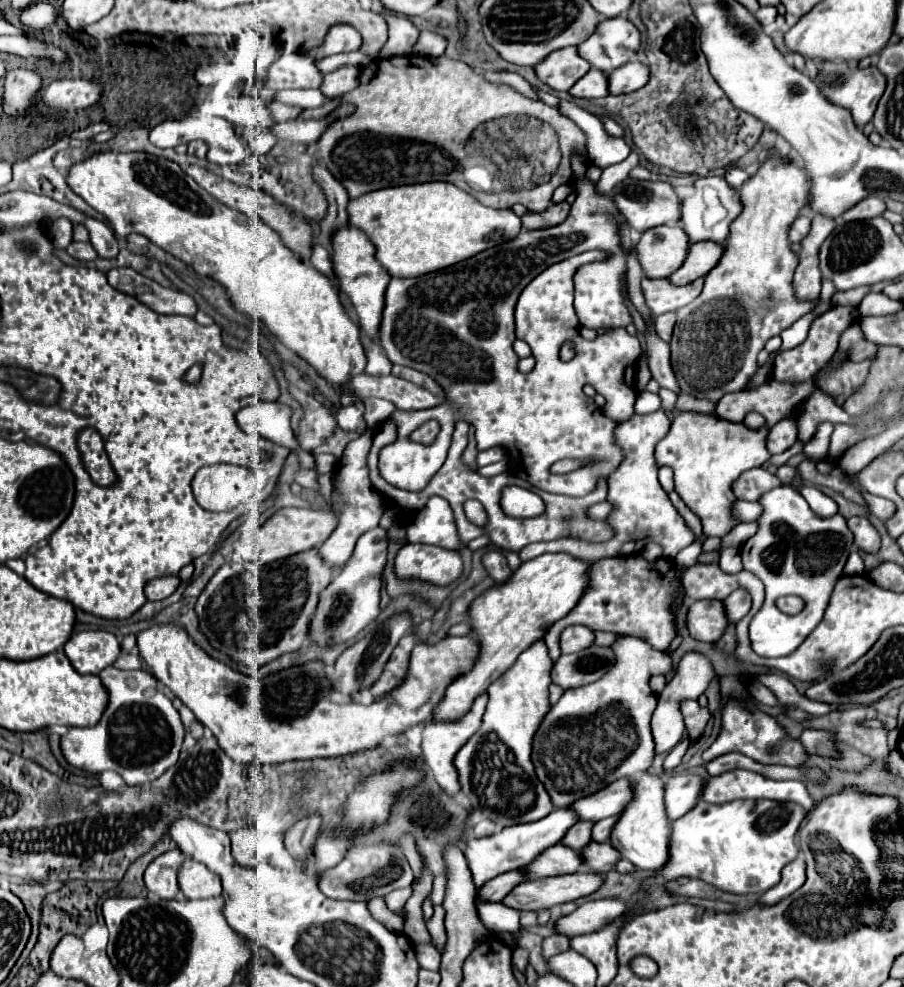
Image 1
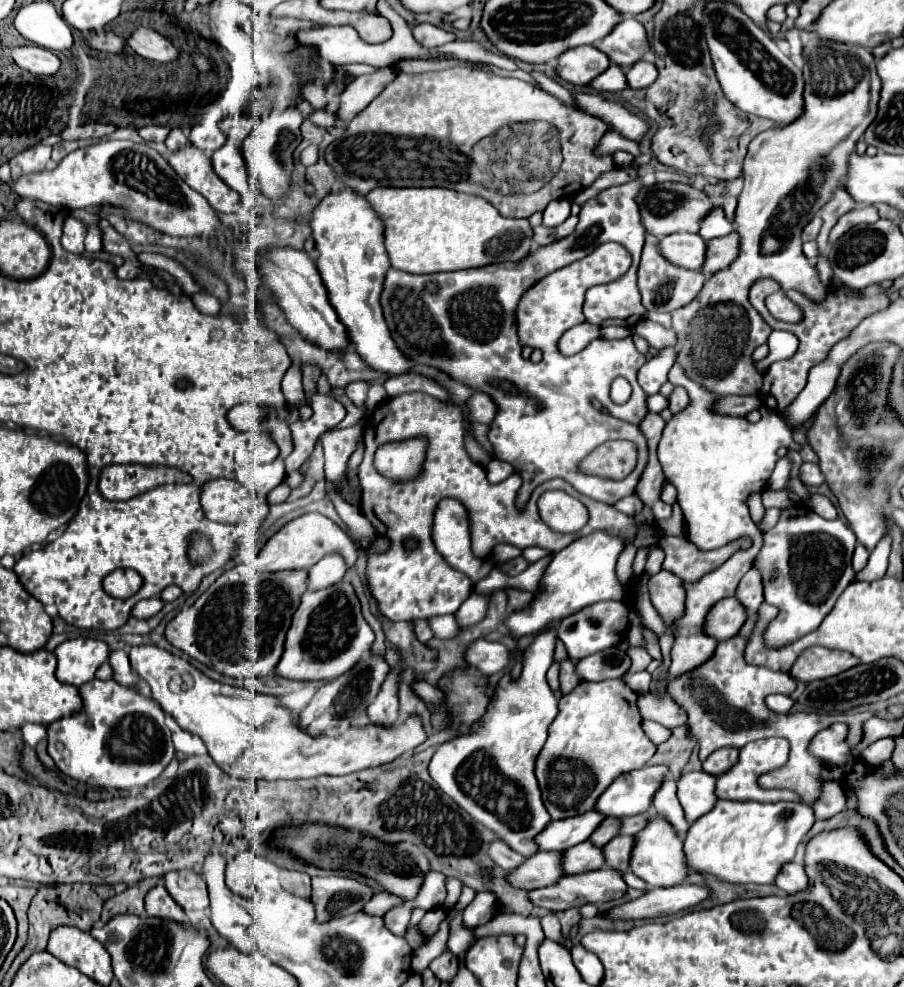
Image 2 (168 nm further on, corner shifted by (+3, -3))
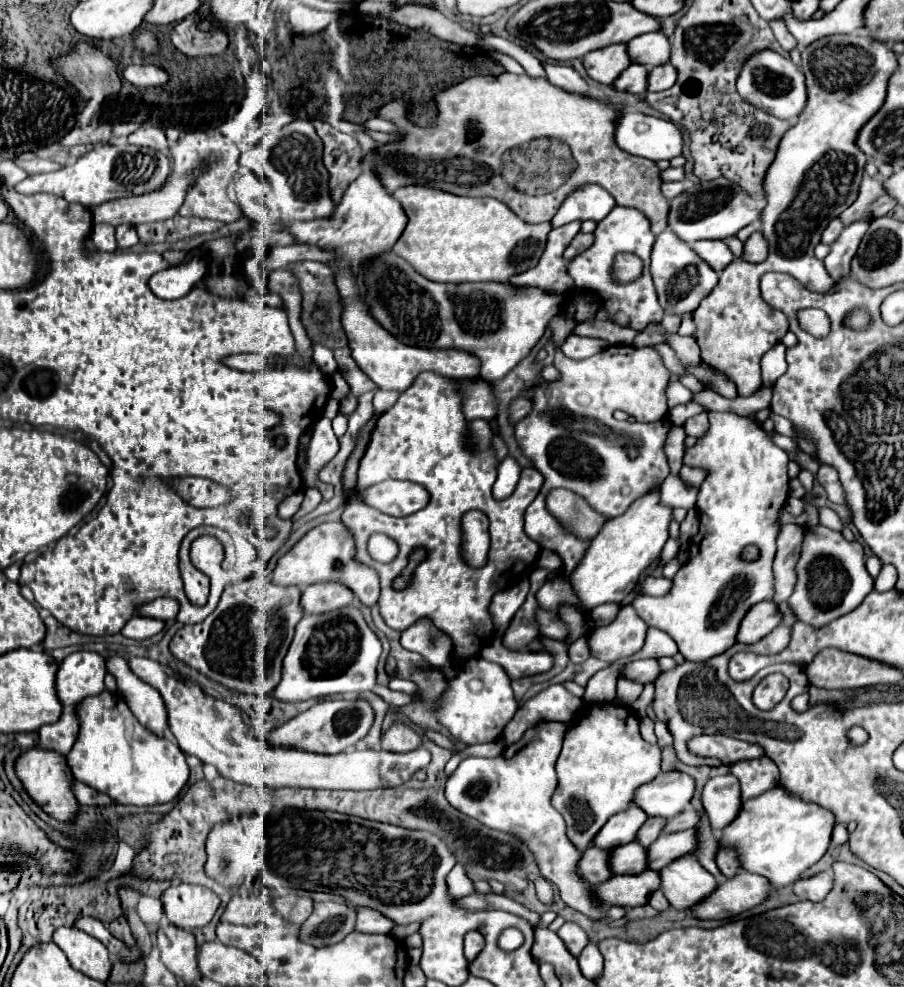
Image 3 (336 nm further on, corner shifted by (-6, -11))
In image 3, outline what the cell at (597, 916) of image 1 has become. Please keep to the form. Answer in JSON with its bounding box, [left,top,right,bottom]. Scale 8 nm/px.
[691,870,773,920]

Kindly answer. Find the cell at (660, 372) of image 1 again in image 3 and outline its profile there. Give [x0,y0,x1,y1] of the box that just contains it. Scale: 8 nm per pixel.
[683,412,709,438]

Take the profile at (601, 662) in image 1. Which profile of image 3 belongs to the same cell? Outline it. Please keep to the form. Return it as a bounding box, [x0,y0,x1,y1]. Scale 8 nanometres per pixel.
[621,660,661,684]

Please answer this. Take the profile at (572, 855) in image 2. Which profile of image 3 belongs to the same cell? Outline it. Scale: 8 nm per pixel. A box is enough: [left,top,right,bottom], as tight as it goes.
[611,842,647,874]

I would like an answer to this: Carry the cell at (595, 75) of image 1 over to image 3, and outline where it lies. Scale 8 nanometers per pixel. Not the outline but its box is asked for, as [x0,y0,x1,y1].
[615,64,649,94]

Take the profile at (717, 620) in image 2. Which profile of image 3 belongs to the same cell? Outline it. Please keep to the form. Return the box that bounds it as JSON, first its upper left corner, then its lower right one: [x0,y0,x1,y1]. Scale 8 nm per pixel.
[737,600,783,644]

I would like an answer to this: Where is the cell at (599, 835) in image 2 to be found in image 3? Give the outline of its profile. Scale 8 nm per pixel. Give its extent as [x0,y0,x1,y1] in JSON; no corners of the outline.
[639,816,667,848]

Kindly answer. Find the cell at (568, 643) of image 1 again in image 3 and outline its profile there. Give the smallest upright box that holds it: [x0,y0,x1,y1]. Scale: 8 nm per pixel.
[589,606,647,662]

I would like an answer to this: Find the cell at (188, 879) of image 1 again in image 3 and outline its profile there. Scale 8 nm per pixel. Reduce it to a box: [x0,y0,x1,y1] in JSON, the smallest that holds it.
[161,884,221,930]

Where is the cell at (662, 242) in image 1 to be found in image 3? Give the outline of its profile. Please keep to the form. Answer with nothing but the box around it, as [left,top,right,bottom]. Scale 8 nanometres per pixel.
[693,240,733,272]

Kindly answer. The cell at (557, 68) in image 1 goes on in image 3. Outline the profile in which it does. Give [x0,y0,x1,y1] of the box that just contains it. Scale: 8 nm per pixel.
[583,44,631,84]

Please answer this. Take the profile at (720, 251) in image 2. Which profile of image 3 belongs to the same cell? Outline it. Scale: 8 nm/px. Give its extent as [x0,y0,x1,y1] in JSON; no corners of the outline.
[743,232,769,262]

